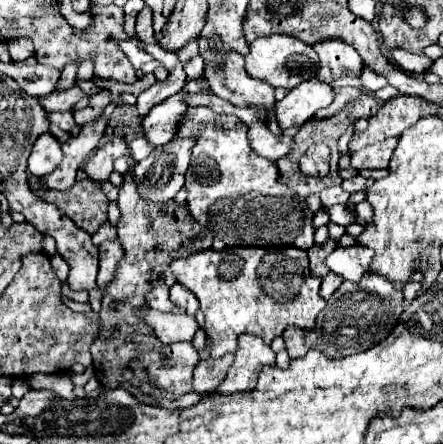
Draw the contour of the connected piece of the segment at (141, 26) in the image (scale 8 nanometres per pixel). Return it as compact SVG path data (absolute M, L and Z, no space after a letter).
M144 7L140 13L138 13L138 19L136 19L136 35L146 41L146 43L154 43L154 29L152 29L152 9L150 7Z

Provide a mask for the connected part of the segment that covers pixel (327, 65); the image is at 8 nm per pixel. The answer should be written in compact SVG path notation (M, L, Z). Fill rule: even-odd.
M340 37L318 41L314 45L314 51L318 53L318 59L320 59L318 79L322 83L332 83L338 77L358 77L364 67L356 49L340 41Z

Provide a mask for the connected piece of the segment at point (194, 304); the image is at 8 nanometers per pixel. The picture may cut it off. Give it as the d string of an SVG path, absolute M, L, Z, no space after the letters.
M174 283L170 287L170 301L178 307L184 307L188 315L194 315L198 311L198 301L196 301L196 295L184 287L180 287L178 283Z

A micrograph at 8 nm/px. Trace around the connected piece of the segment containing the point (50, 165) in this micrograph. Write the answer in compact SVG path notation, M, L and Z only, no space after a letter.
M42 133L36 139L32 153L28 157L30 173L36 177L44 177L44 175L52 173L60 165L60 161L62 161L60 141L52 133Z

